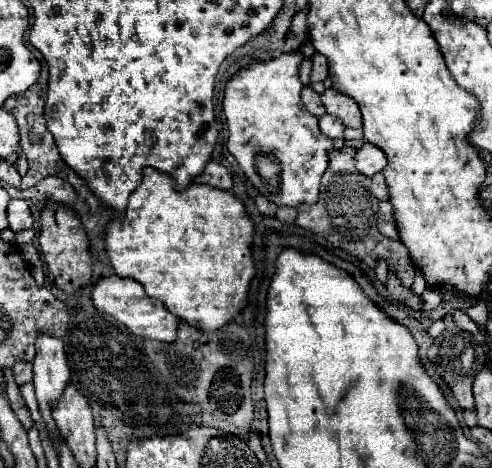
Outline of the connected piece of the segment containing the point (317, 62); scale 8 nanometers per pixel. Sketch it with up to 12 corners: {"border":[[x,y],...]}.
{"border":[[316,53],[312,61],[312,81],[328,77],[326,57]]}

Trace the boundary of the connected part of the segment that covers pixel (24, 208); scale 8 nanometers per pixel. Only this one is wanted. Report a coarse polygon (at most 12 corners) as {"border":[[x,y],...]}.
{"border":[[12,199],[8,221],[12,231],[30,229],[34,219],[30,203]]}

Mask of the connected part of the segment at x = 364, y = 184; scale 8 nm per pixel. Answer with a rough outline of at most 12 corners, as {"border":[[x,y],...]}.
{"border":[[352,147],[330,151],[316,205],[296,225],[358,257],[384,259],[404,287],[408,251],[380,235],[378,199]]}

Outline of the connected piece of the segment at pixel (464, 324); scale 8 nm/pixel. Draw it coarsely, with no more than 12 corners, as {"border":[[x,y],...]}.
{"border":[[454,311],[452,321],[460,329],[474,331],[476,323],[472,323],[464,311]]}

